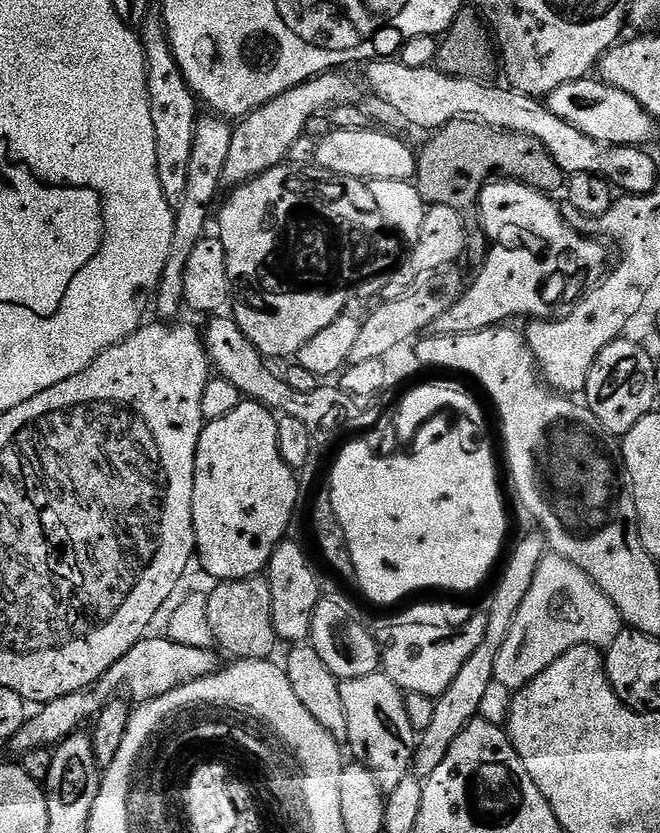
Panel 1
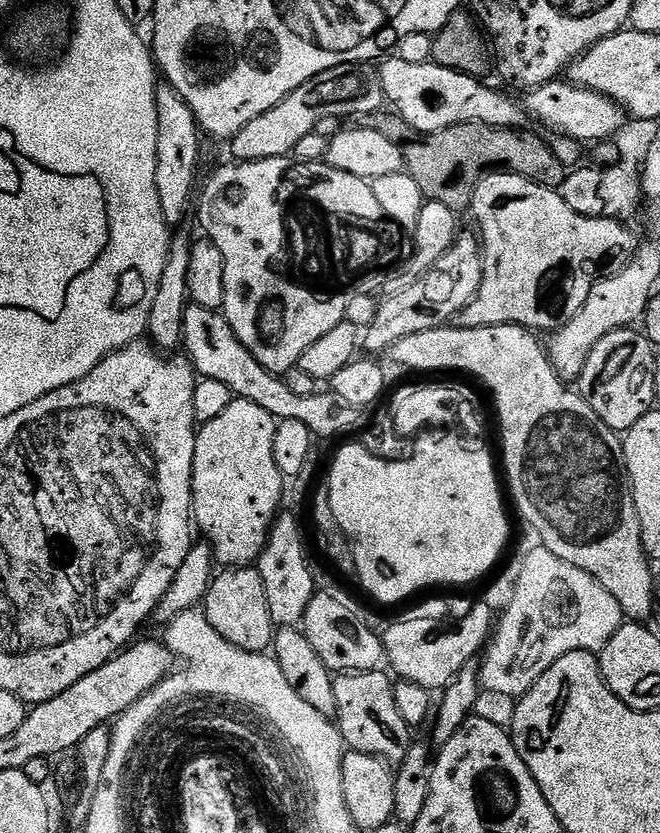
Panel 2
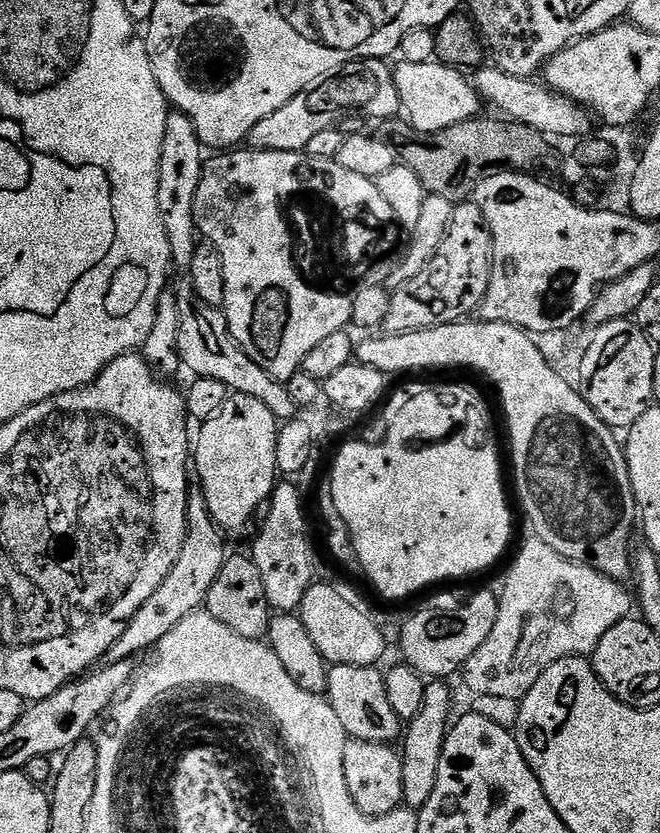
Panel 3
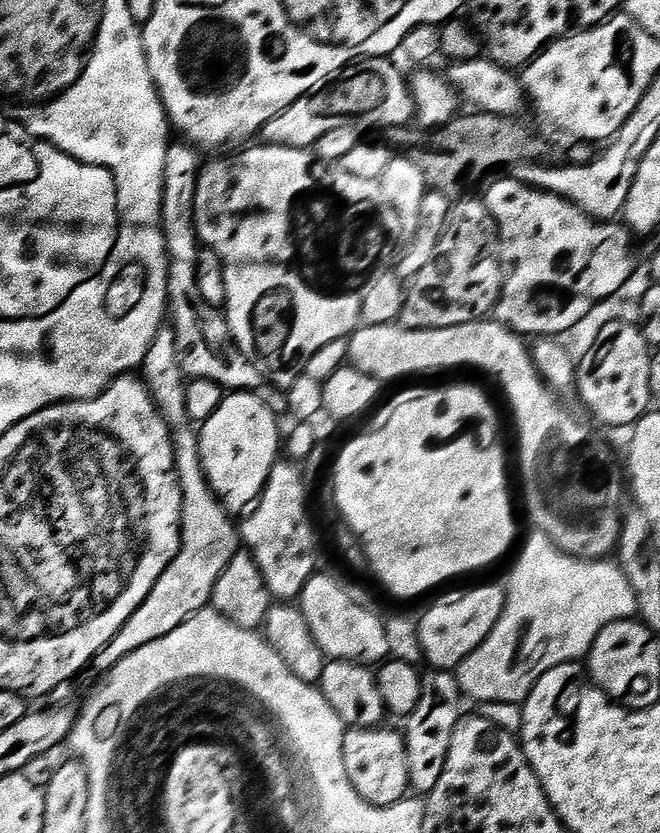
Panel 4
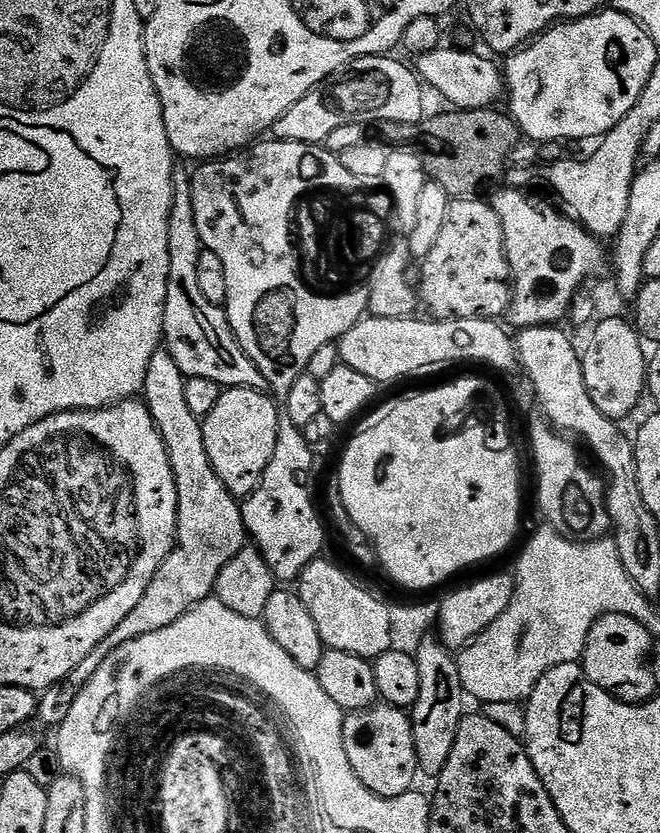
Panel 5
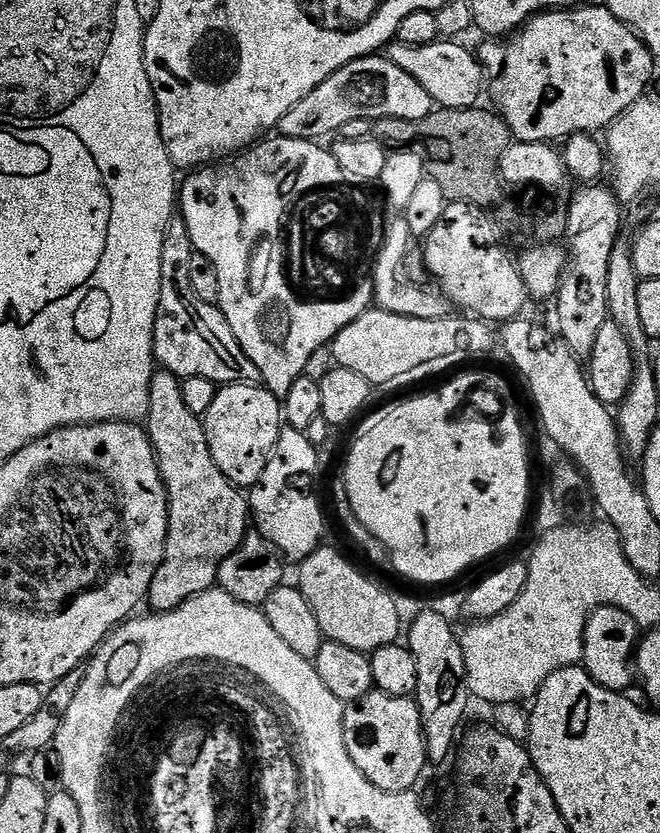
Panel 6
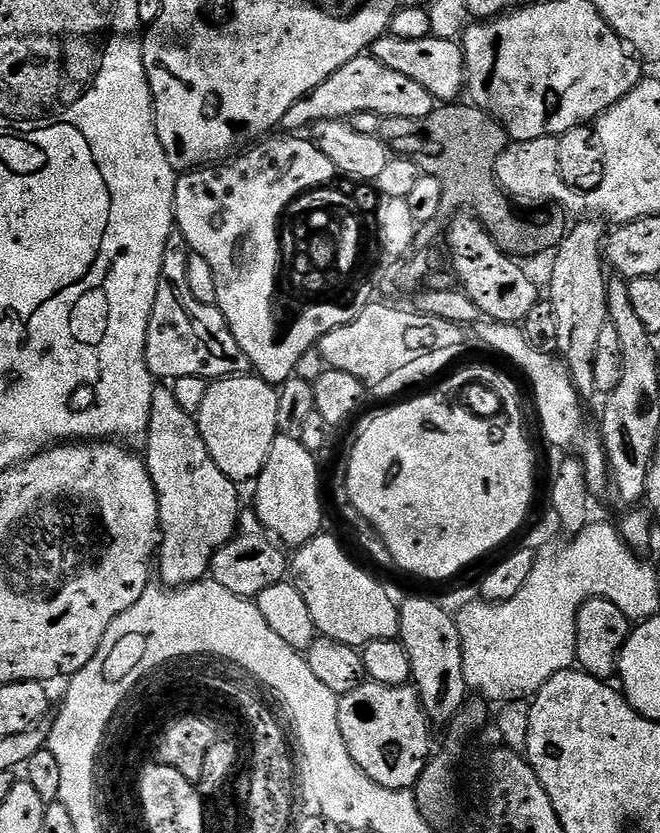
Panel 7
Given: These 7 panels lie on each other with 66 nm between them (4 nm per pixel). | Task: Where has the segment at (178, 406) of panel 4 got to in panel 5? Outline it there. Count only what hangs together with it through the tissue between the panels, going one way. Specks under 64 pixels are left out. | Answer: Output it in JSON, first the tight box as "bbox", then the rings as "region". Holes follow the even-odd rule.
{"bbox":[38,350,249,730],"region":[[[166,350],[156,352],[154,358],[150,358],[150,366],[146,366],[142,400],[162,434],[162,442],[170,458],[170,470],[174,470],[174,486],[178,490],[176,542],[158,574],[154,574],[150,586],[146,586],[142,602],[138,602],[138,606],[122,618],[118,627],[105,640],[98,642],[98,646],[94,646],[94,650],[90,650],[90,654],[74,666],[74,670],[70,670],[62,683],[43,689],[38,700],[38,720],[51,730],[59,729],[60,724],[66,722],[74,698],[78,698],[86,682],[94,678],[98,666],[102,666],[102,662],[106,662],[118,646],[134,638],[142,638],[142,634],[166,630],[166,626],[178,622],[178,618],[185,616],[196,604],[209,599],[216,591],[218,574],[222,574],[224,567],[245,548],[249,539],[241,501],[226,490],[222,478],[218,478],[210,462],[210,454],[206,454],[201,417],[190,411],[186,402],[186,378],[182,370],[178,370],[178,362],[174,362]]]}

